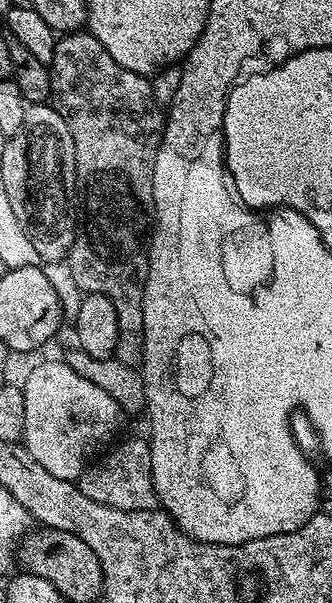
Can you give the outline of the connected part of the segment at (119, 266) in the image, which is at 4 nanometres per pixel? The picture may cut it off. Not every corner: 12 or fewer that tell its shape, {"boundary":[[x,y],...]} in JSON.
{"boundary":[[89,32],[49,62],[85,215],[83,295],[138,368],[164,110]]}

